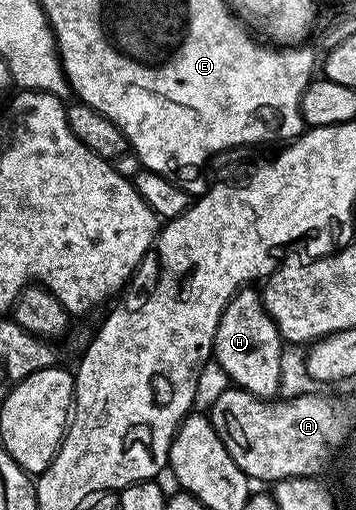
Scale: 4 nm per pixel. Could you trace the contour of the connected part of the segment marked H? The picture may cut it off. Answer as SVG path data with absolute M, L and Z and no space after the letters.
M244 287L229 299L225 311L221 315L221 323L217 323L214 364L223 368L232 386L249 391L264 399L276 396L279 380L283 377L283 348L285 342L279 336L279 329L267 313L260 290L255 287Z

